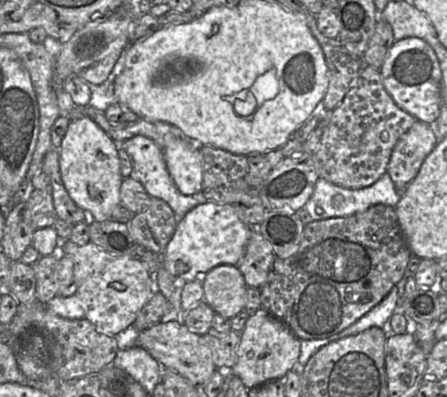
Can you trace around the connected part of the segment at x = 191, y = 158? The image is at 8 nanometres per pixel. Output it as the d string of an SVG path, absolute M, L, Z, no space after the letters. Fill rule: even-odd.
M185 137L162 149L167 170L178 190L188 196L200 196L203 185L203 158L198 144Z

